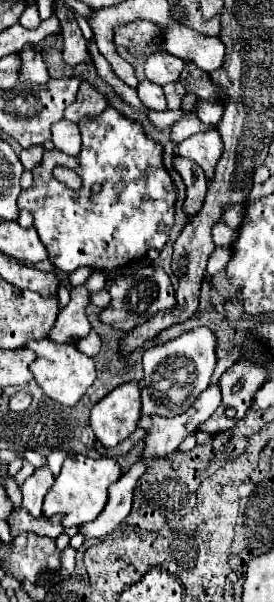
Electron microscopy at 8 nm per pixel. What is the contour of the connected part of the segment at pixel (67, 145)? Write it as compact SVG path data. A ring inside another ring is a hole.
M60 120L52 126L52 142L60 152L64 152L68 156L76 156L82 150L78 126L74 126L72 122L66 122L66 120Z

